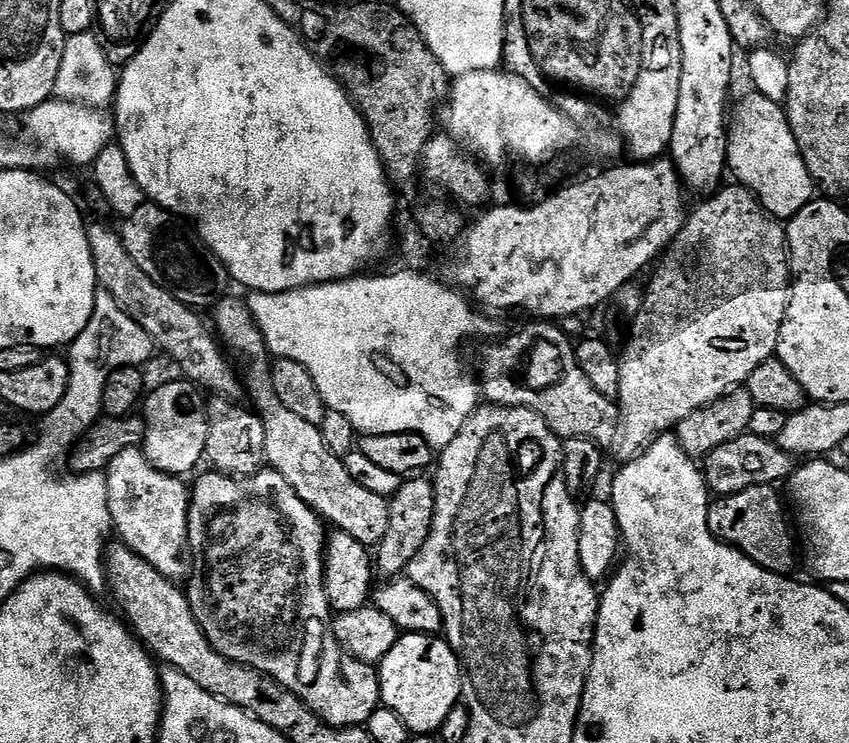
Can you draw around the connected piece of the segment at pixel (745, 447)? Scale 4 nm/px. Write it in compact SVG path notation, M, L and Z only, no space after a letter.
M755 434L735 436L730 442L707 453L706 460L708 460L706 479L715 491L716 488L720 491L721 497L741 492L750 486L779 485L781 482L787 481L798 467L797 457L785 450L775 439Z

